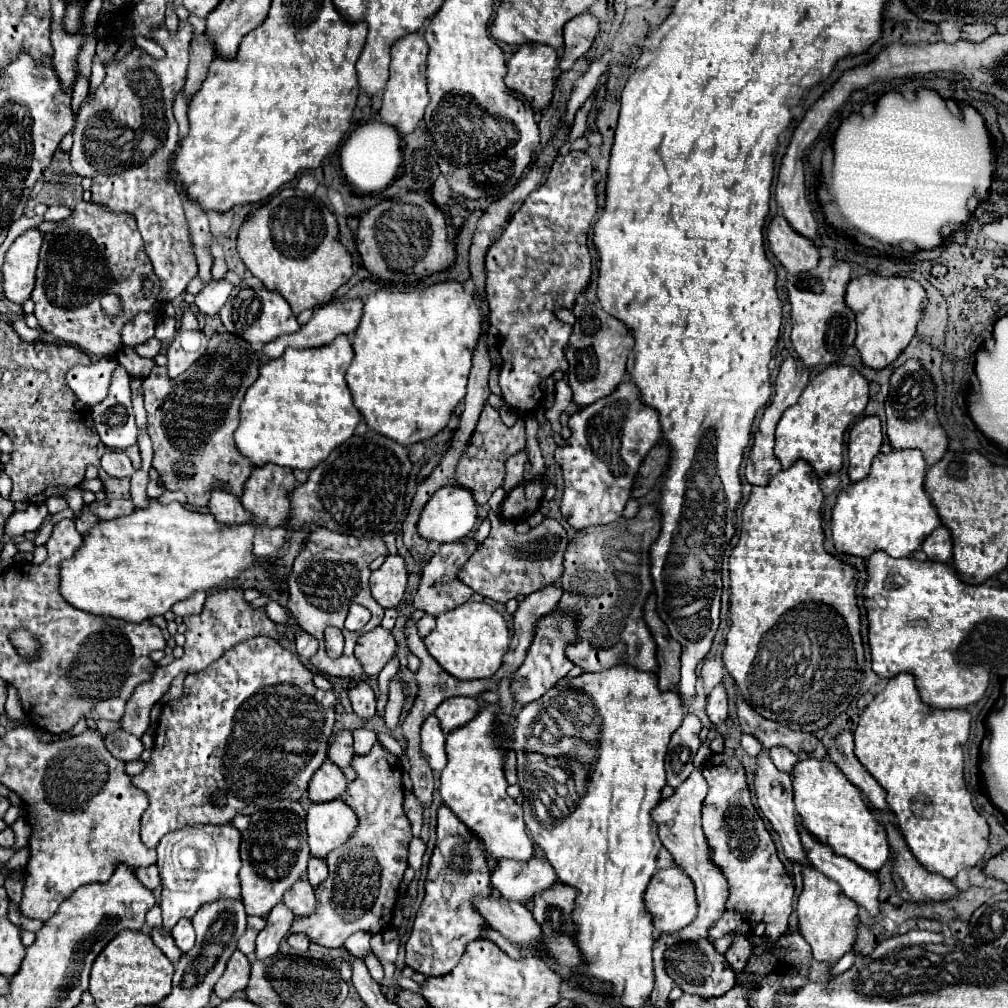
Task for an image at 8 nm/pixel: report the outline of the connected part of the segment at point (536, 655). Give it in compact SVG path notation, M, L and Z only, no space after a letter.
M551 612L537 622L537 634L527 652L527 658L521 664L521 668L513 674L513 680L511 680L511 694L521 706L527 706L539 700L549 688L553 688L573 668L573 664L565 658L563 652L575 640L577 628L579 628L579 620L571 614L561 616L561 614Z

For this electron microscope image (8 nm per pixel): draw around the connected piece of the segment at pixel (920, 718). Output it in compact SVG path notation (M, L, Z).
M899 674L891 678L885 690L879 692L861 712L855 730L855 756L887 792L885 800L897 818L897 828L901 830L911 854L929 872L937 872L949 880L953 880L957 872L973 868L987 852L989 826L985 818L975 812L963 778L963 744L969 738L969 726L969 712L941 710L937 714L921 702L915 688L915 678L911 674Z

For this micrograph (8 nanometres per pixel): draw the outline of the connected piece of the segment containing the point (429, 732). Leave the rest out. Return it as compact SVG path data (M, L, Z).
M435 714L427 716L421 724L421 752L435 772L441 772L445 768L445 764L447 764L445 734L443 734Z

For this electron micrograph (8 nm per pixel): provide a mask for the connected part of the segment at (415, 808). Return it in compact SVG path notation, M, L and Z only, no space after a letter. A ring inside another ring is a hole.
M405 791L403 808L405 815L411 822L411 828L413 828L413 836L420 837L422 829L423 810L419 806L419 802L415 800L415 796L411 794L411 791Z

